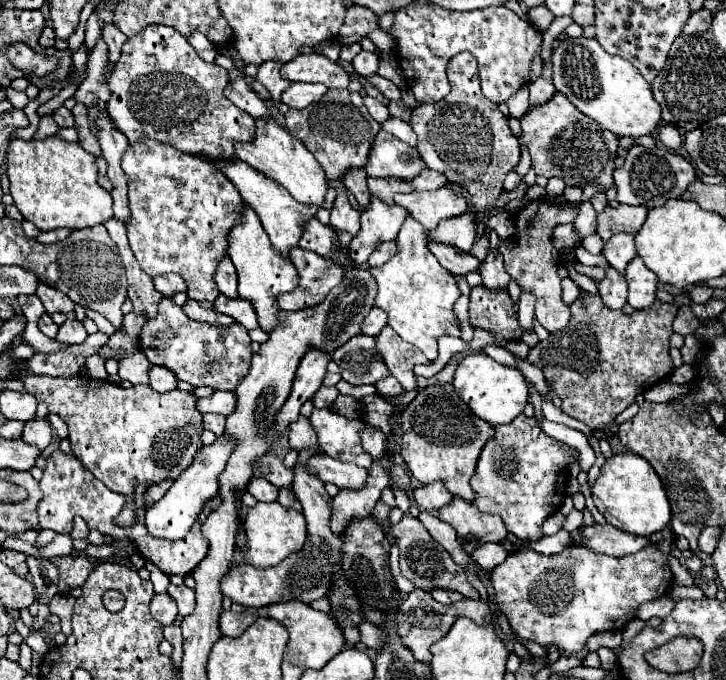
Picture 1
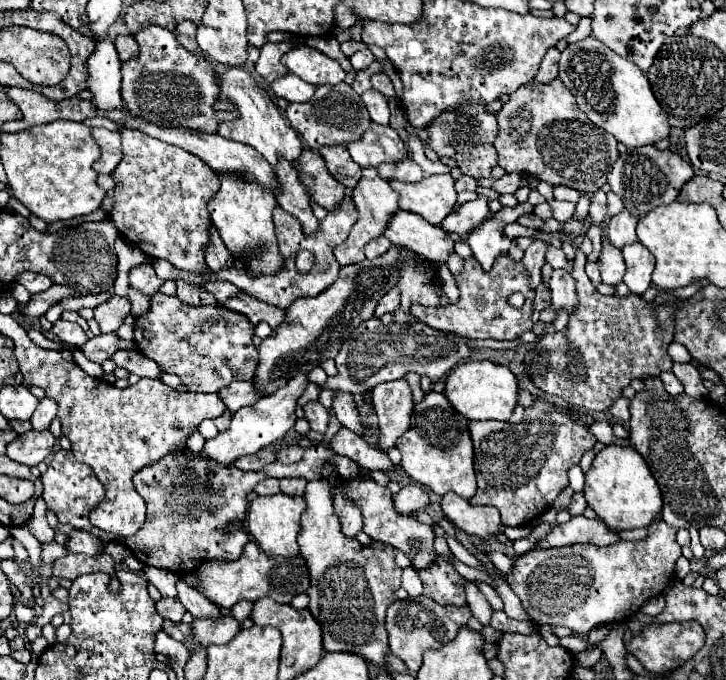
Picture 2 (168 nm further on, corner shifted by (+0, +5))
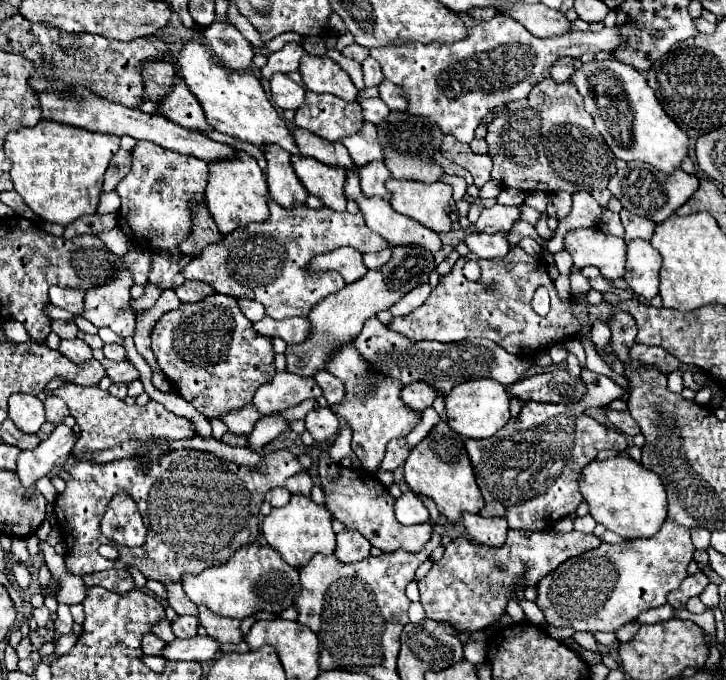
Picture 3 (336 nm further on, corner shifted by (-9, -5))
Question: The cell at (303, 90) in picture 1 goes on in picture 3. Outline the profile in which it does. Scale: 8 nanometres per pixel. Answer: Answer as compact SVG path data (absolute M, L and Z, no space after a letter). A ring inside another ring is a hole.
M272 74L270 78L270 94L274 100L274 106L282 110L298 110L304 102L304 88L296 82L292 82L286 74Z

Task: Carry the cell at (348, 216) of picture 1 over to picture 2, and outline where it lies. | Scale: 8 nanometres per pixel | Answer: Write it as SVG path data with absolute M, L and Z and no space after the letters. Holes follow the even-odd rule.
M305 150L299 156L299 164L295 164L295 168L297 168L303 184L307 184L307 188L311 190L311 196L315 198L315 202L321 204L323 208L327 208L329 212L335 212L335 208L339 208L339 204L345 196L345 186L339 184L329 174L325 160L319 154Z

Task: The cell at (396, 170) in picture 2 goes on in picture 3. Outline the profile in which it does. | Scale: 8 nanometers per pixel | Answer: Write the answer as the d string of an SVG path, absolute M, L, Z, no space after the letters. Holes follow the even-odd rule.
M390 110L388 118L376 126L380 144L384 146L384 164L394 178L420 180L420 182L438 182L444 170L434 162L434 152L440 148L444 134L434 122L426 118L416 118L406 110Z

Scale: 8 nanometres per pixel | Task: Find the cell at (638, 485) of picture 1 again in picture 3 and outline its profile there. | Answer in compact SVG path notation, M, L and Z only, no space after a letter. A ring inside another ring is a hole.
M614 456L606 460L594 460L582 472L578 482L580 494L588 504L590 516L604 524L608 530L620 534L626 540L654 536L666 520L666 494L660 478L644 470L638 462L626 456Z

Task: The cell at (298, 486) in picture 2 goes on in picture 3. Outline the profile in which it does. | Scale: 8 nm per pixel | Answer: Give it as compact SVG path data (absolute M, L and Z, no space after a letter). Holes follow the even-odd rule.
M298 472L294 474L292 478L288 478L286 482L286 488L292 492L292 494L310 494L312 490L312 478L308 472Z

